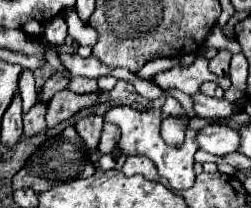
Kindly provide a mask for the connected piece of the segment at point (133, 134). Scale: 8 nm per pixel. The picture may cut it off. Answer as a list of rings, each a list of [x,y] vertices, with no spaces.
[[[112,107],[106,117],[106,121],[118,125],[122,129],[122,139],[120,139],[120,151],[122,155],[146,155],[154,161],[158,173],[162,177],[168,179],[170,187],[180,191],[180,189],[188,189],[196,175],[192,171],[192,165],[194,165],[194,153],[198,151],[198,143],[196,143],[196,129],[188,129],[186,131],[186,139],[182,143],[182,147],[170,147],[164,143],[164,139],[160,137],[160,119],[162,119],[162,113],[160,109],[146,109],[146,111],[136,111],[132,107]]]

